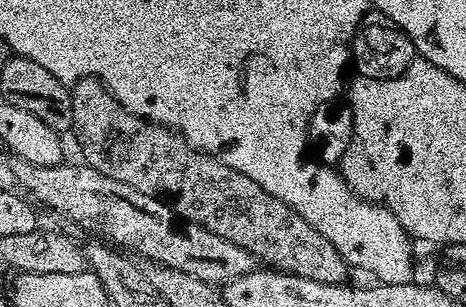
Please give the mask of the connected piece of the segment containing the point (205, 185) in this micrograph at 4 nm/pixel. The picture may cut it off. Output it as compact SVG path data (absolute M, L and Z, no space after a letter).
M81 78L79 82L73 83L70 91L70 99L72 100L72 134L78 137L78 146L82 149L83 156L86 157L83 158L85 165L91 166L93 170L100 172L104 176L108 176L112 180L120 180L120 184L128 184L132 188L136 188L136 192L144 192L144 196L152 196L156 200L160 200L165 206L170 207L175 214L179 214L180 217L186 219L187 222L208 228L208 232L216 232L216 236L224 236L224 240L230 240L232 244L236 244L240 248L252 252L252 256L263 267L271 270L283 270L285 274L304 276L308 280L334 282L337 284L347 281L346 273L348 273L348 267L345 260L340 256L340 252L336 252L336 248L332 248L332 244L328 240L324 240L324 236L320 236L320 232L316 232L316 228L312 228L312 224L308 224L308 220L304 220L304 216L300 216L291 206L284 204L276 196L264 192L264 188L260 188L260 184L256 184L256 180L248 180L248 176L244 176L244 172L236 172L236 168L228 168L228 164L216 160L211 154L193 150L182 139L181 134L177 130L170 130L166 126L158 126L146 118L141 118L132 112L128 112L128 108L124 108L119 104L111 96L106 86L96 78Z

